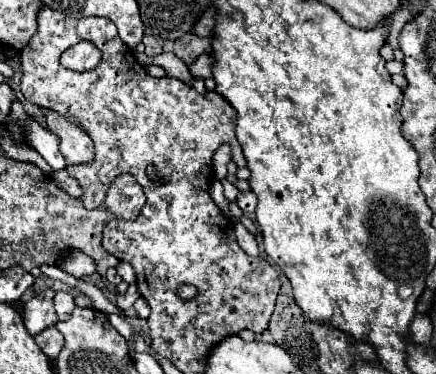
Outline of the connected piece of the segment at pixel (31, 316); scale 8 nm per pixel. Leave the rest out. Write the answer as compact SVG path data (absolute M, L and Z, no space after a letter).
M46 289L42 291L42 295L36 295L32 297L24 307L24 325L28 329L30 335L36 335L40 333L42 329L50 327L50 325L56 325L58 317L56 317L56 311L54 311L54 295L56 291L52 289Z

